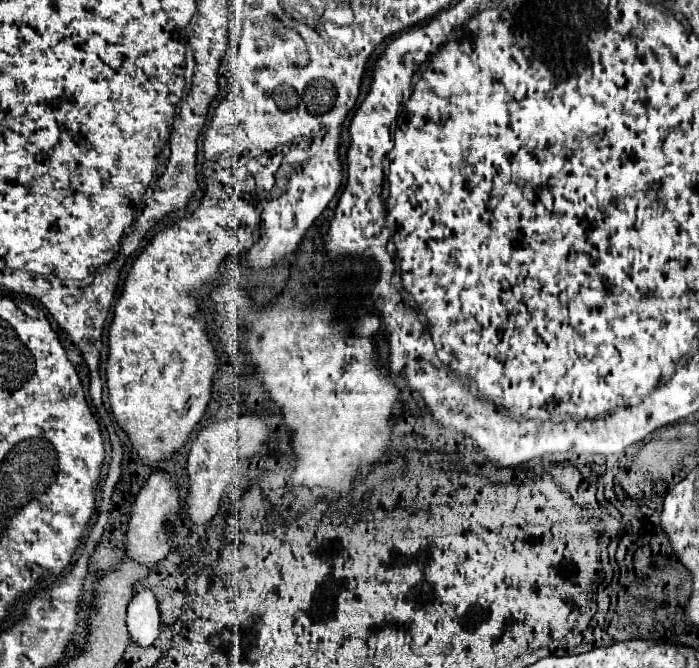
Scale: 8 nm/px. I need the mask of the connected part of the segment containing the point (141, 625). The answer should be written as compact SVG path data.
M142 590L132 596L128 604L128 632L138 646L150 646L160 634L160 612L156 598L150 590Z

